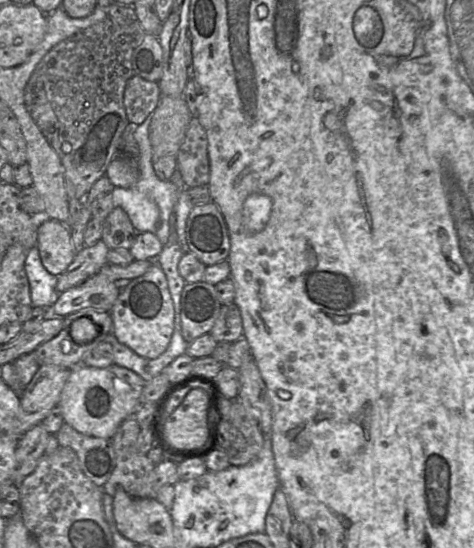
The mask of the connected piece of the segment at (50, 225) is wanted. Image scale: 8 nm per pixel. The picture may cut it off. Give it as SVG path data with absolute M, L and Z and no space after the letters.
M56 219L45 220L38 226L37 246L43 266L55 276L67 270L76 255L70 227Z

